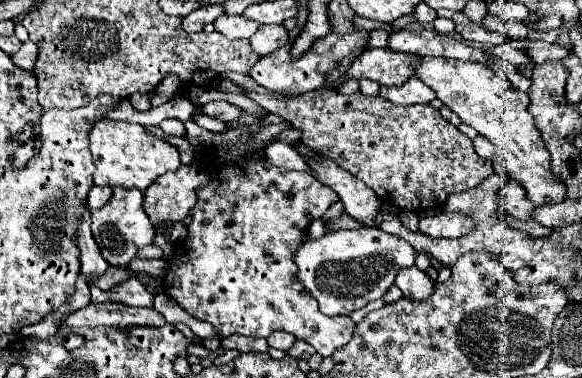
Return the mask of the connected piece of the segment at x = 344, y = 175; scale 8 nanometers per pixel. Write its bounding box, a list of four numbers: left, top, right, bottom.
[306,158,382,228]

